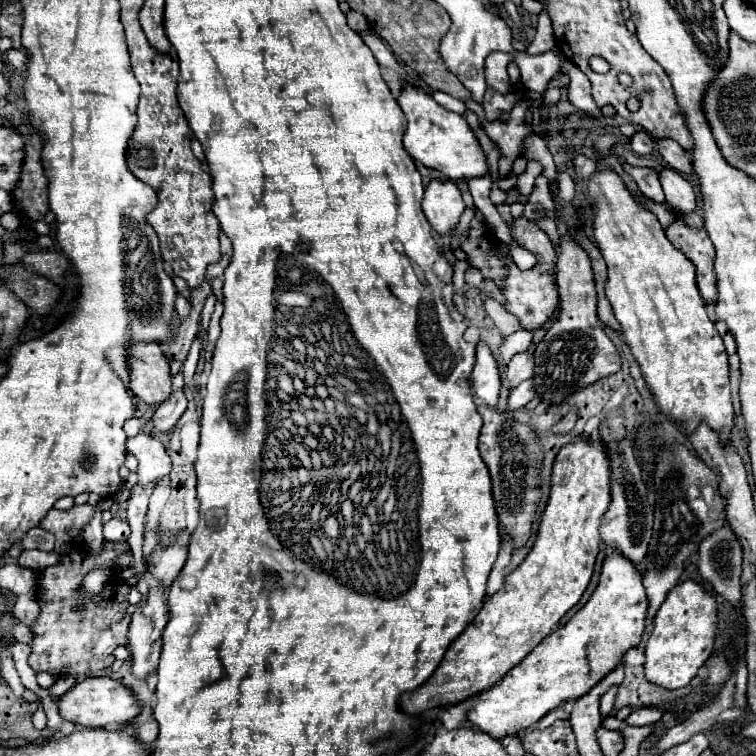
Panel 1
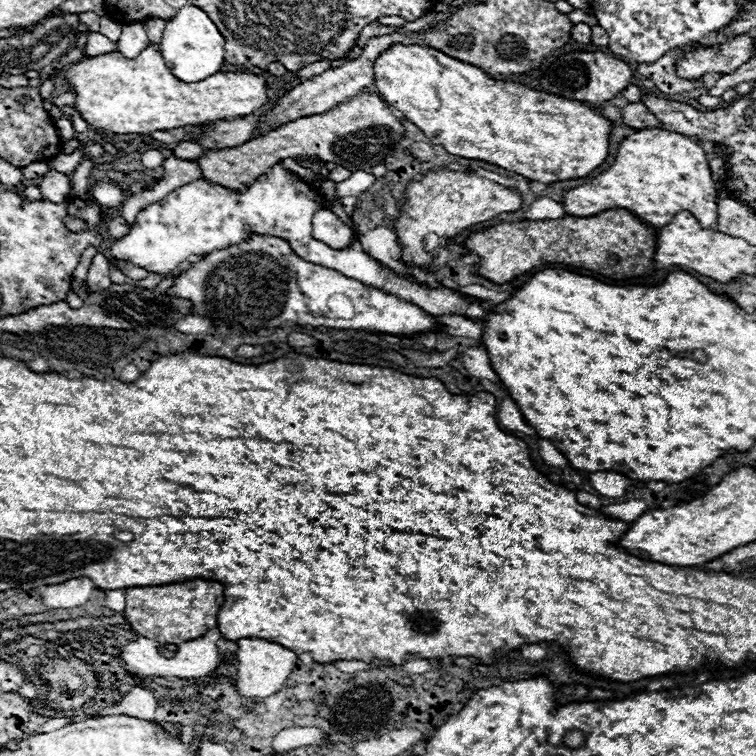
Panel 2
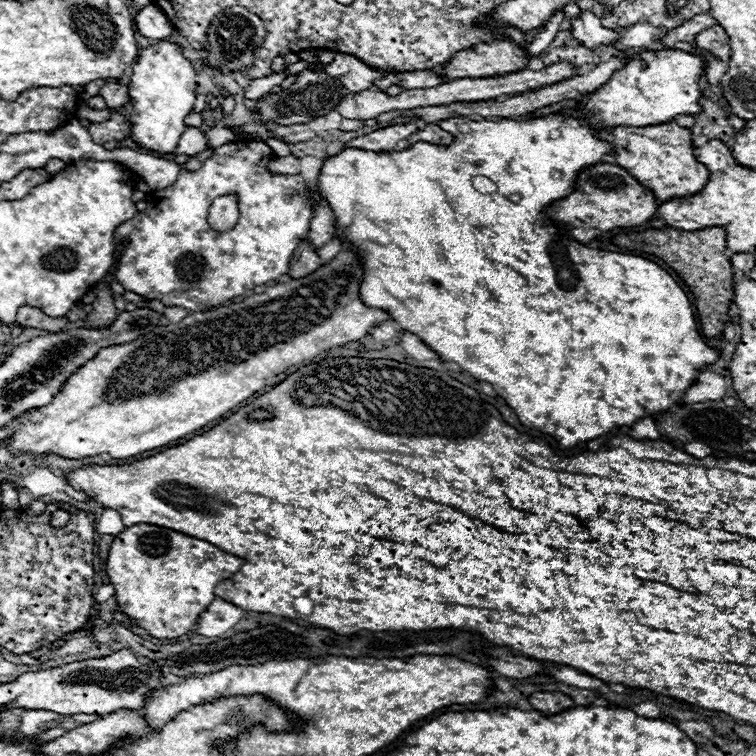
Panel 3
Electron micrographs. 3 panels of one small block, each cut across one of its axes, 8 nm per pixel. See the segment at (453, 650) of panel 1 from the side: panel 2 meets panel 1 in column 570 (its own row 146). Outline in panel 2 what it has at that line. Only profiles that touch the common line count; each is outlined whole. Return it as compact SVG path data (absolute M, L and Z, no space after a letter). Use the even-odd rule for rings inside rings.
M392 44L378 60L374 60L374 86L388 106L396 108L406 120L426 134L428 142L444 146L458 158L482 160L508 172L516 172L528 180L550 184L552 180L582 178L598 168L608 156L610 122L590 106L546 92L536 92L516 82L492 80L488 74L454 60L436 48Z

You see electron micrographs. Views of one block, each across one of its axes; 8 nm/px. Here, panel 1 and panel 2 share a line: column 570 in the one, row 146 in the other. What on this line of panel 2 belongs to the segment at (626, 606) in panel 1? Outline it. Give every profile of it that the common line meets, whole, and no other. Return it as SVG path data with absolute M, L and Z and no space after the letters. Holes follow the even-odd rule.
M644 128L624 138L614 162L590 182L566 190L562 194L562 206L566 214L582 218L602 210L624 208L654 228L668 224L682 210L694 214L702 228L712 228L718 216L716 186L702 146L688 136L660 128Z

